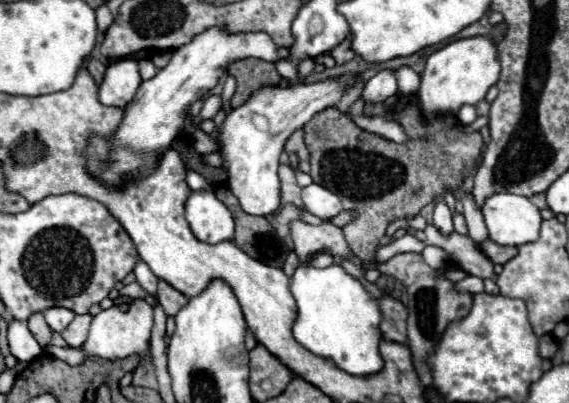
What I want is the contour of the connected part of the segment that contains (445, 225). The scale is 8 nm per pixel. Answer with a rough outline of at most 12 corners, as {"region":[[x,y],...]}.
{"region":[[443,200],[435,206],[433,226],[443,236],[453,232],[453,216]]}

